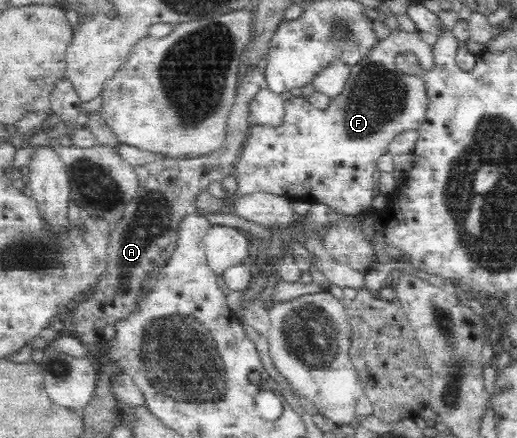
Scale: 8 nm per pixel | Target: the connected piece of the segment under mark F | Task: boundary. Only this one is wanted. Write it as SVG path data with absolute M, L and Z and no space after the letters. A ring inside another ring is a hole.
M390 30L387 37L376 41L357 62L351 64L343 88L329 96L326 108L318 108L307 97L291 96L284 100L284 120L279 126L247 126L247 136L232 167L237 180L235 194L268 192L288 199L306 199L321 203L340 215L364 214L376 193L378 158L388 150L396 135L406 130L415 130L426 114L424 77L407 74L397 66L397 55L411 53L417 56L421 70L433 68L432 48L421 39L420 31Z

